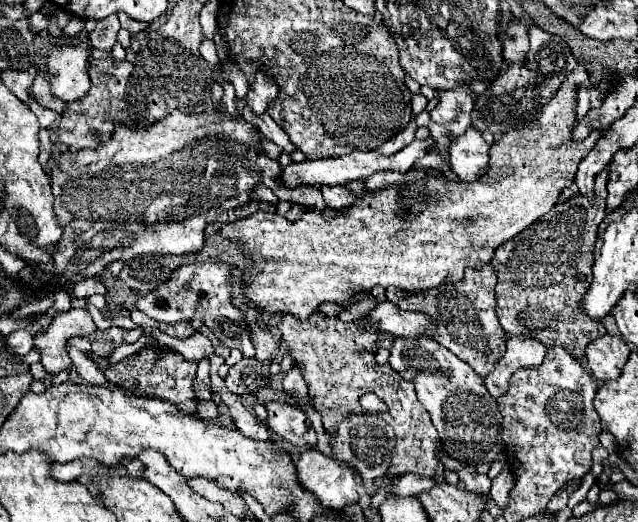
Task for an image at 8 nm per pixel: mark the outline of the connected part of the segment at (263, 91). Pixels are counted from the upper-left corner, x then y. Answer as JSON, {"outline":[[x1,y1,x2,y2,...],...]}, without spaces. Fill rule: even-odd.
{"outline":[[258,71,256,73,256,83,252,85,252,91,248,91,246,99,236,101,236,103,238,103,238,109,242,109,244,105,250,105,254,109,254,113,264,113,268,103,272,99,276,99,276,95,278,95,276,83,264,71]]}

